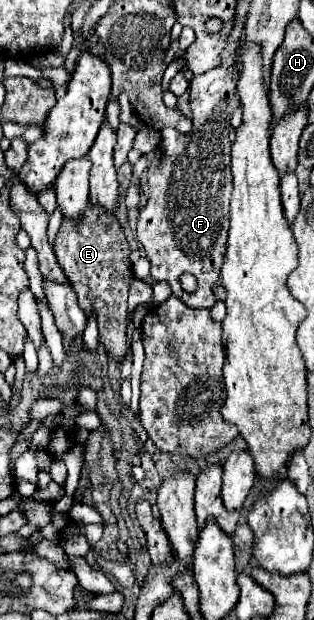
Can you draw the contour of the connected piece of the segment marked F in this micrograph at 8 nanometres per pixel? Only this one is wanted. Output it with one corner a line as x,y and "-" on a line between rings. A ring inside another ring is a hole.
217,67
217,69
211,69
203,75
197,75
193,77
191,81
191,111
193,111
193,131
189,135
181,135
181,133
175,133
173,129
163,129
163,137
161,137
161,143
159,143
159,151
161,153
155,153
155,157
151,159
149,163
149,201
147,205
139,211
139,221
137,221
137,237
145,249
145,257
151,261
151,277
155,281
167,281
173,289
173,295
177,299
181,299
187,307
191,309
211,309
215,305
215,297
213,297
213,283
219,283
219,267
221,267
221,261
223,261
223,253
225,253
225,243
227,243
227,231
229,231
229,197
231,197
231,189
233,189
233,181
231,181
231,169
229,169
229,161
231,161
231,139
229,135
225,135
225,127
229,127
229,119
231,119
231,113
239,107
239,95
237,95
237,89
235,89
235,81
237,81
237,67
231,67
231,69
223,69
223,67
-
181,273
193,273
199,281
199,287
193,295
187,295
181,285
179,285
179,275

